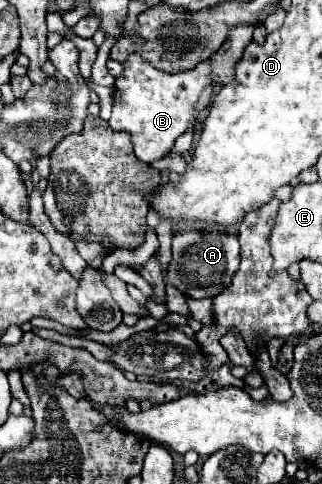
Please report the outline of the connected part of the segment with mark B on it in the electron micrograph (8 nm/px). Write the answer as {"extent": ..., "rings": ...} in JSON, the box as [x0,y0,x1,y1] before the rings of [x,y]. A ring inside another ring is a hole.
{"extent":[108,54,212,164],"rings":[[[130,54],[124,62],[124,72],[114,84],[114,106],[108,120],[114,132],[128,132],[138,160],[150,164],[164,158],[178,136],[182,136],[198,116],[198,98],[212,84],[210,62],[200,62],[196,68],[176,74],[166,74],[144,62],[138,54]]]}

